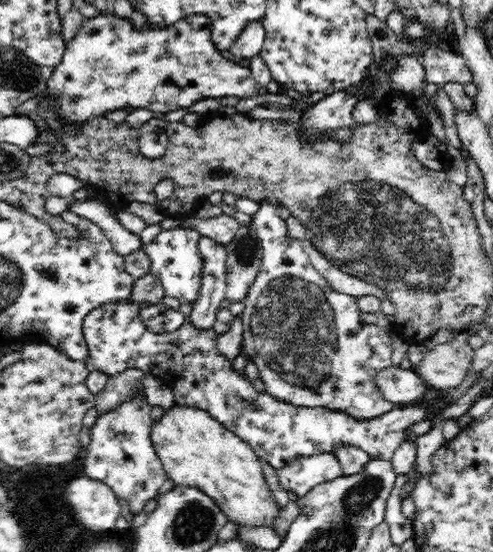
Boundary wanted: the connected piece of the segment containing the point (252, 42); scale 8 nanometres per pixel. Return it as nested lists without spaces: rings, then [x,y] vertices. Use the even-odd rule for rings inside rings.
[[[260,20],[249,22],[229,48],[235,57],[233,62],[239,64],[243,60],[250,61],[259,55],[265,42],[265,35],[266,32]]]

